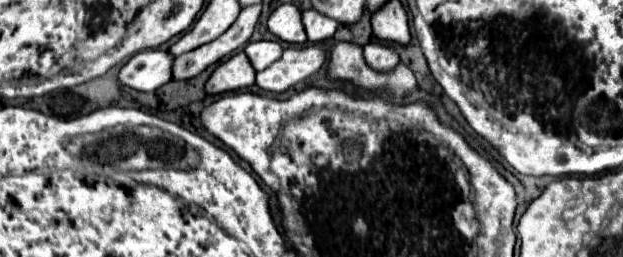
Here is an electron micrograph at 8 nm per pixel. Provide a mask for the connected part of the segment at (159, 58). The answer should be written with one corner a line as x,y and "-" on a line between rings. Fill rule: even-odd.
145,50
135,54
119,70
119,82
133,90
153,92
171,80
173,56
165,50

